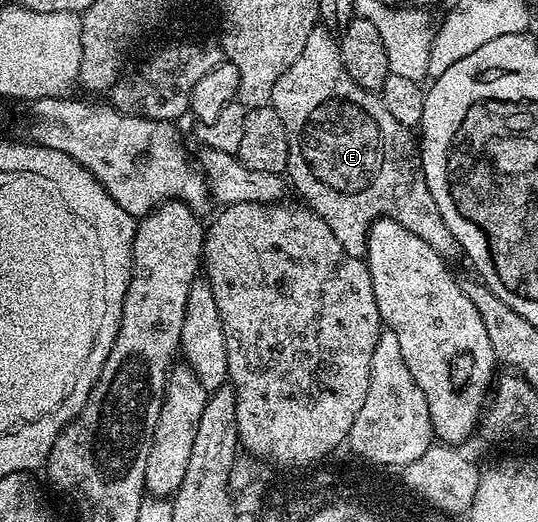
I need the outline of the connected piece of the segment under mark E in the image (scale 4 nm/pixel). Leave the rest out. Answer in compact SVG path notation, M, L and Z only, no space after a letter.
M317 26L311 31L309 38L305 38L301 54L297 54L297 58L284 70L281 78L277 78L277 86L273 86L273 98L270 107L275 108L281 122L285 122L285 134L289 138L289 158L287 159L286 175L289 177L290 187L294 191L296 188L303 195L302 203L310 208L312 212L316 212L325 222L325 226L329 226L329 230L333 230L337 242L341 242L341 246L345 246L345 250L350 256L366 257L367 231L370 230L373 221L380 218L396 220L401 226L405 226L405 230L417 234L425 243L433 246L433 250L437 250L440 256L444 258L451 258L454 252L458 253L460 251L455 235L451 233L449 226L445 226L445 218L441 218L441 210L437 206L437 202L433 202L433 194L429 194L429 186L425 182L425 174L423 173L421 152L417 147L416 137L415 140L411 137L414 136L412 129L401 126L401 122L397 122L397 118L393 118L393 114L389 114L389 110L385 110L382 95L357 86L357 82L353 82L353 78L349 78L349 70L345 70L345 62L341 58L336 33L322 26Z

